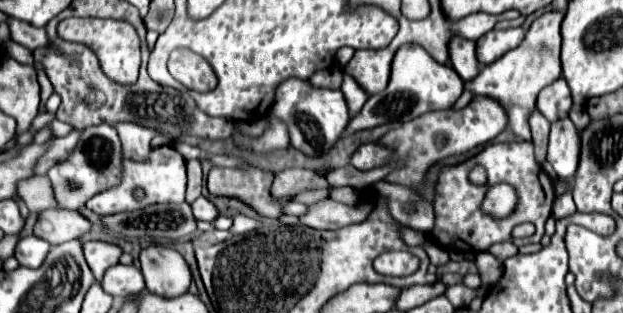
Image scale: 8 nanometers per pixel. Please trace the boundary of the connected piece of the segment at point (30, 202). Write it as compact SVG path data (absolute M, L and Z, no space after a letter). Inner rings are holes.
M33 176L17 182L17 194L25 200L31 212L43 212L45 208L53 208L53 190L47 176Z

